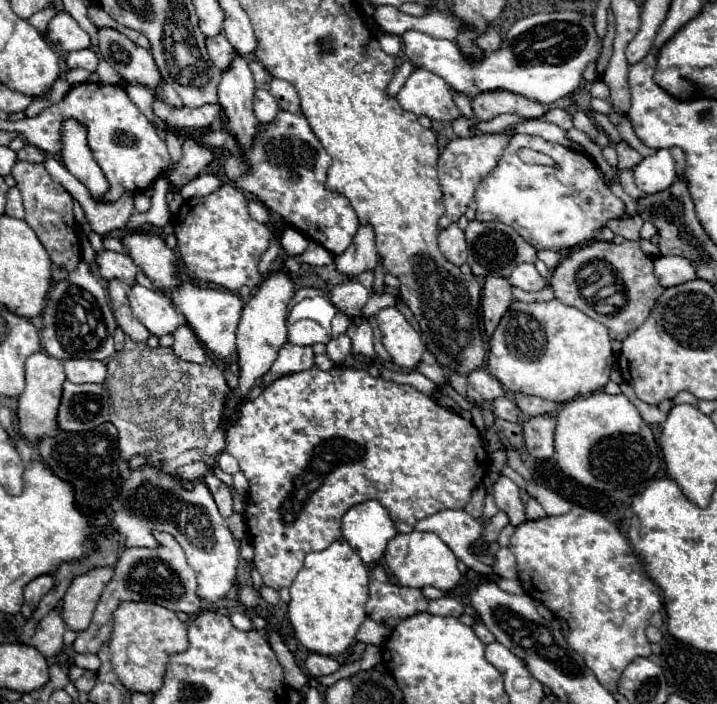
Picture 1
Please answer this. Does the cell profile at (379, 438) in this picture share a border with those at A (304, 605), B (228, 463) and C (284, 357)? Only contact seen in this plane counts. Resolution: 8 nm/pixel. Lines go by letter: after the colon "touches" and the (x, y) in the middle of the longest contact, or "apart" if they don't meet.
A: touches (308, 553)
B: touches (233, 457)
C: touches (289, 374)

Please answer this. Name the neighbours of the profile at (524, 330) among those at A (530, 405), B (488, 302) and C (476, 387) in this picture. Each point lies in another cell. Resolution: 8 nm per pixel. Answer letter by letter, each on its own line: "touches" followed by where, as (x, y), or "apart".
A: touches (537, 396)
B: touches (500, 319)
C: touches (497, 379)

